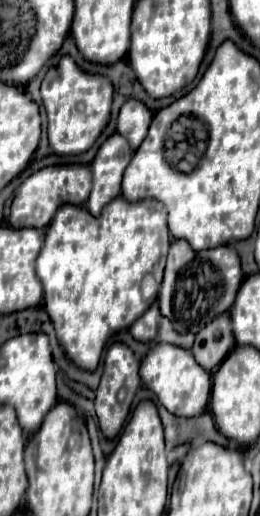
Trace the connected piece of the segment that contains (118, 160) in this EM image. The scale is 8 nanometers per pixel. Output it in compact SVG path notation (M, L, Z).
M113 134L99 148L91 164L93 190L85 204L93 216L99 216L103 206L121 194L121 178L131 158L133 150L121 134Z

